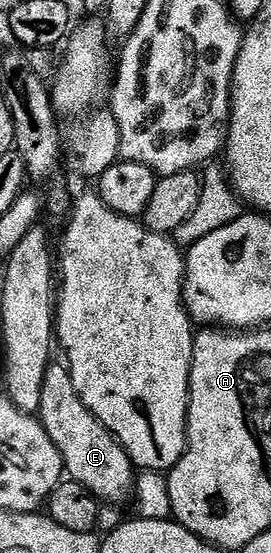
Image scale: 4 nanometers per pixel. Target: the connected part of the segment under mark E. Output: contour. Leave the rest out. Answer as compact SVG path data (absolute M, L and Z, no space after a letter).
M50 364L41 388L41 426L47 431L51 443L59 451L65 472L88 491L98 502L118 507L134 496L135 466L125 454L125 448L101 424L101 420L79 399L71 383L71 375L64 364Z

